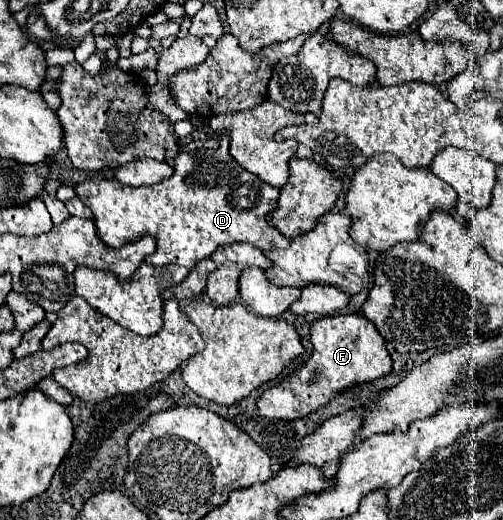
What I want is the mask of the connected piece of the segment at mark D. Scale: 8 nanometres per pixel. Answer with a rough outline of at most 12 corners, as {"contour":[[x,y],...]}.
{"contour":[[218,145],[152,187],[76,185],[98,239],[152,235],[152,265],[192,269],[220,245],[290,241],[278,189]]}

